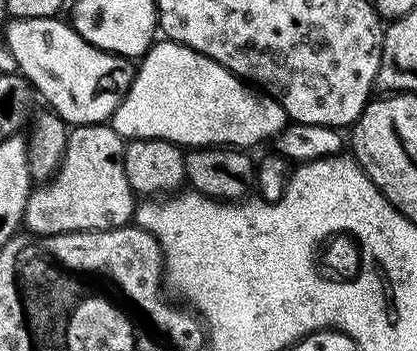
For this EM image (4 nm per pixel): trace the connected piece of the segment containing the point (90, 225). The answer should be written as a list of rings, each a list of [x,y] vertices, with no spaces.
[[[111,123],[75,125],[68,132],[66,150],[56,168],[56,173],[51,180],[31,189],[24,210],[23,227],[29,233],[38,236],[56,236],[60,232],[95,232],[105,228],[125,227],[134,216],[134,193],[123,170],[125,145],[124,137],[112,129]]]

